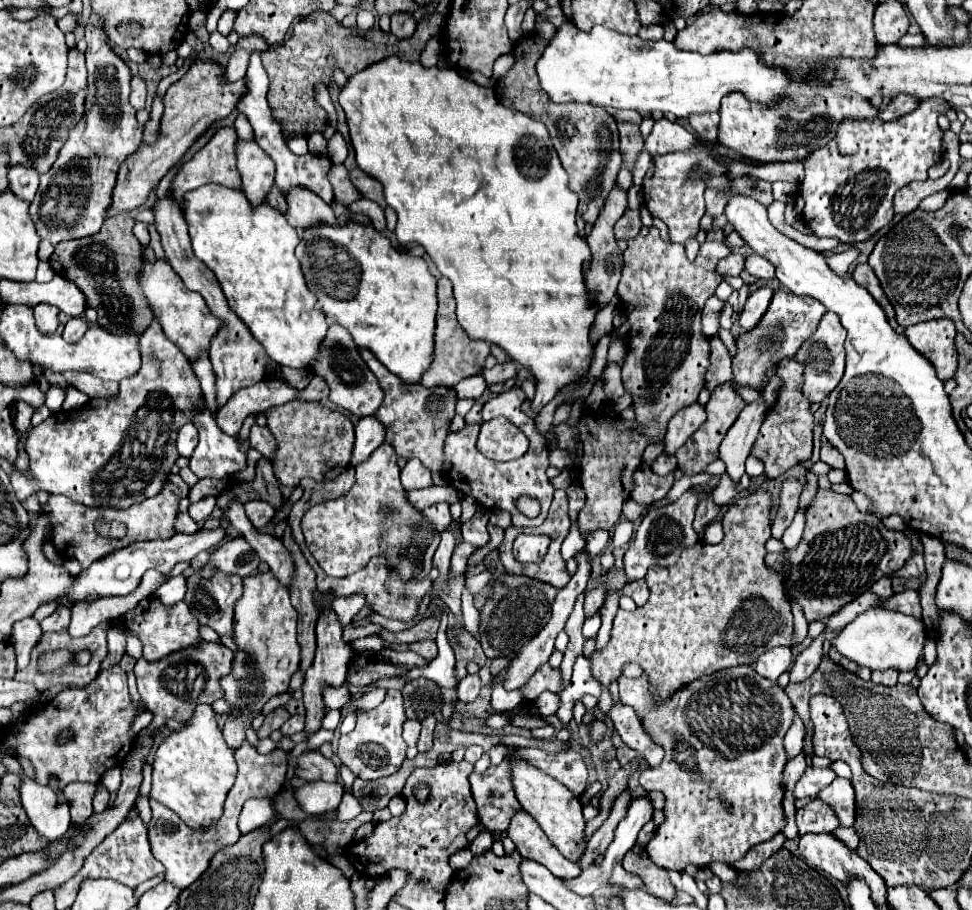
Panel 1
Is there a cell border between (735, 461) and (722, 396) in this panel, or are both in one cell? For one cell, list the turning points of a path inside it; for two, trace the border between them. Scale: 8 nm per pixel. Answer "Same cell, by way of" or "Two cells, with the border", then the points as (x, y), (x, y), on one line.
Two cells, with the border (718, 458), (720, 444), (746, 404)

